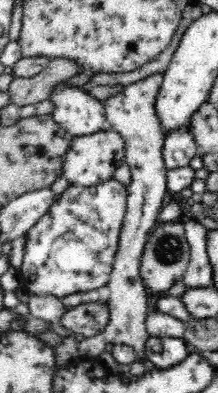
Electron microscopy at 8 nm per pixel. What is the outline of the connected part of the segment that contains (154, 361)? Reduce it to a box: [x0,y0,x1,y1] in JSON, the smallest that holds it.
[146,336,189,369]

